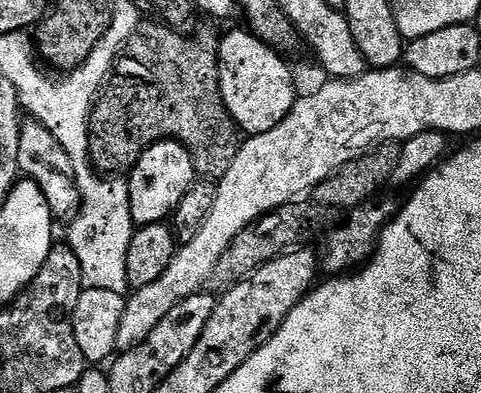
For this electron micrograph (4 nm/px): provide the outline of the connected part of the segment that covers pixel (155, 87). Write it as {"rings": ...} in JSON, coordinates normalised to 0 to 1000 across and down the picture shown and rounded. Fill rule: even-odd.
{"rings":[[[328,53],[291,56],[287,74],[268,94],[268,104],[247,132],[247,145],[239,155],[235,188],[225,198],[218,219],[208,229],[181,305],[185,328],[185,399],[189,420],[216,450],[247,450],[258,440],[268,440],[293,410],[293,399],[312,379],[320,364],[333,364],[339,354],[360,354],[374,364],[393,389],[393,399],[405,422],[407,448],[430,461],[453,461],[468,440],[476,440],[476,420],[493,399],[501,372],[501,336],[489,321],[489,305],[472,285],[472,272],[464,265],[464,239],[455,234],[455,99],[439,89],[414,89],[407,99],[387,99],[378,76],[349,69],[347,61]]]}

